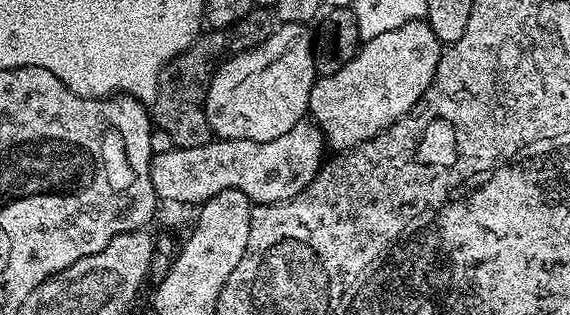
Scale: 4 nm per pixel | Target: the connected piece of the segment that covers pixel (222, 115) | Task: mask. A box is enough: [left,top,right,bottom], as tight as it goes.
[204,24,317,142]

